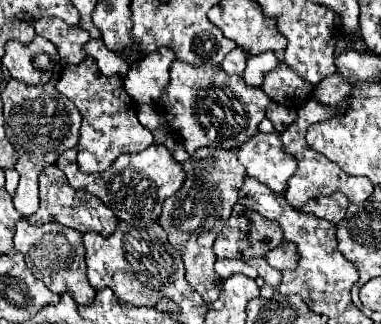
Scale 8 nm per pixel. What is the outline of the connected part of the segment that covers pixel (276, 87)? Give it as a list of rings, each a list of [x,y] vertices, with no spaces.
[[[280,61],[274,71],[266,73],[260,87],[272,101],[292,109],[298,109],[298,105],[306,103],[314,93],[314,85],[302,81],[302,77],[298,77],[298,73],[294,73],[284,61]]]

